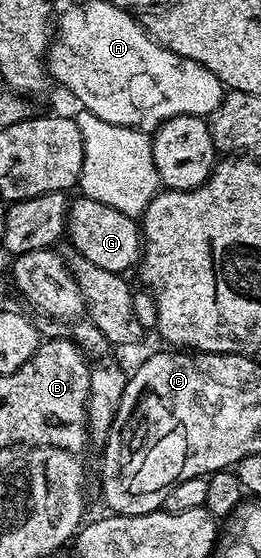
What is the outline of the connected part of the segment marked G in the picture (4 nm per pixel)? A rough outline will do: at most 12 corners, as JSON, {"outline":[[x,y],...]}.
{"outline":[[80,195],[68,208],[70,245],[123,274],[143,256],[133,216]]}

